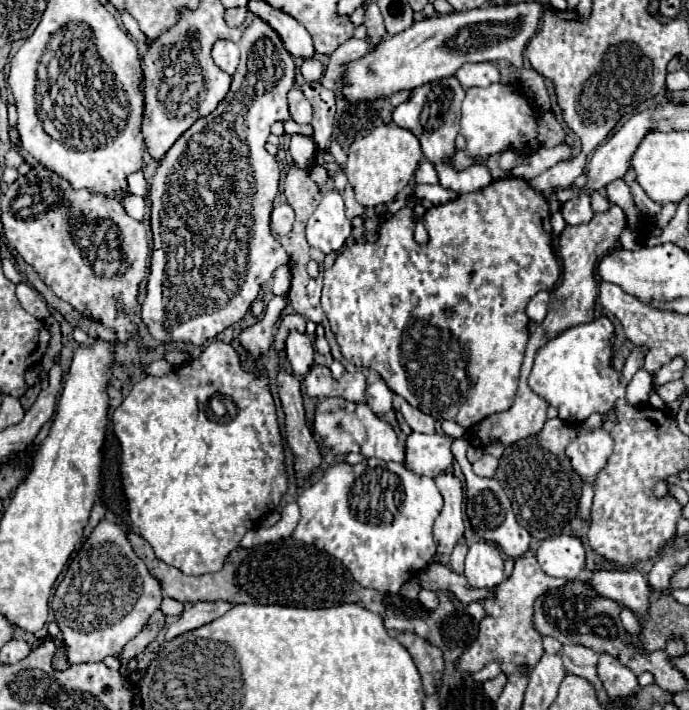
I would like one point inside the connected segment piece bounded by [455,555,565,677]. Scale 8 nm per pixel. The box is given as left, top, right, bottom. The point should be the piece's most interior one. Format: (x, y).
(506, 634)

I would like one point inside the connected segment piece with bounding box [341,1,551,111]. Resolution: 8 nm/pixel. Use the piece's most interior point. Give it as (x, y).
(431, 49)

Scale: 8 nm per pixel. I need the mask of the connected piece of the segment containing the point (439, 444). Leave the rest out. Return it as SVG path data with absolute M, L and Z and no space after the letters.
M411 433L405 441L405 461L403 465L415 475L437 477L447 471L453 463L451 437L443 433Z

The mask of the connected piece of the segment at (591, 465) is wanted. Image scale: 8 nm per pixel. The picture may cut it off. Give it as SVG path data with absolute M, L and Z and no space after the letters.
M599 427L595 431L587 431L577 435L577 439L567 447L567 459L575 473L583 479L583 483L595 483L595 477L605 467L607 457L611 455L613 441L609 433Z

